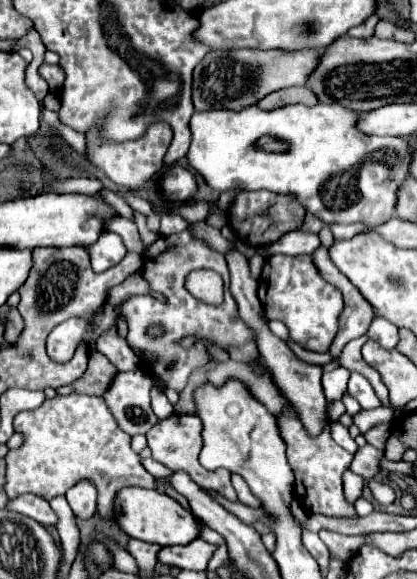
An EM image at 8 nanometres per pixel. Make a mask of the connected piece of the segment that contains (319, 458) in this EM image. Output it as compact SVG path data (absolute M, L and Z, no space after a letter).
M289 403L275 419L279 423L281 439L287 445L289 465L295 473L295 497L307 509L307 513L321 513L327 517L357 517L355 507L345 499L343 481L341 481L341 475L353 461L353 455L343 451L339 445L335 445L335 441L331 439L329 423L325 423L323 431L317 437L311 437L303 427L299 413Z

